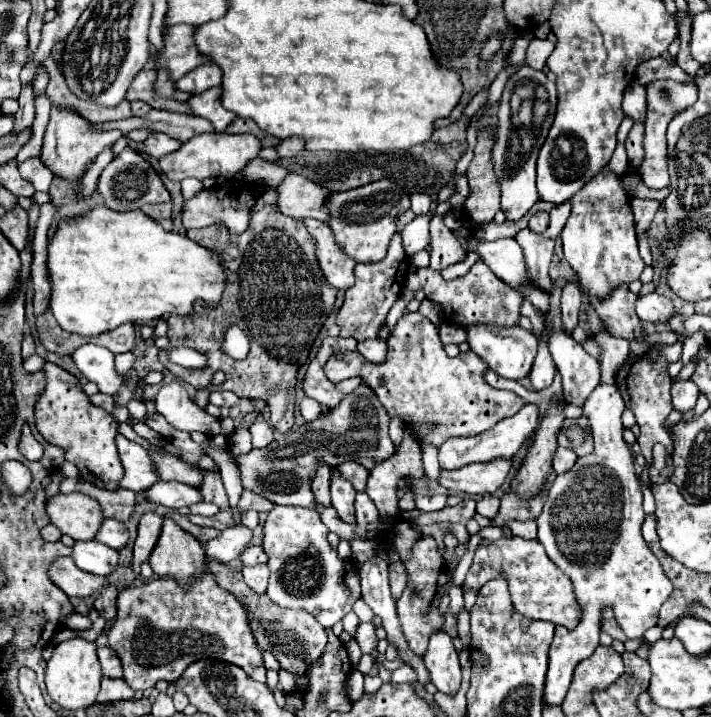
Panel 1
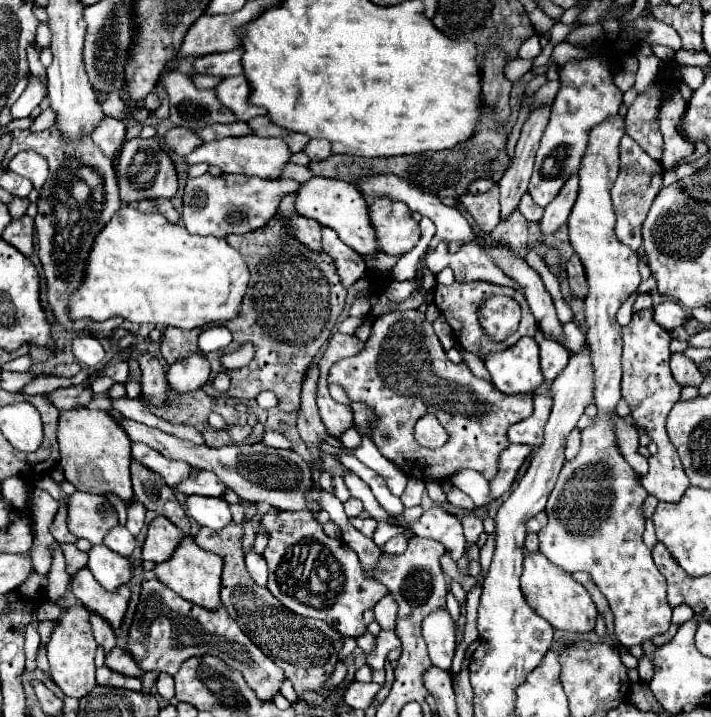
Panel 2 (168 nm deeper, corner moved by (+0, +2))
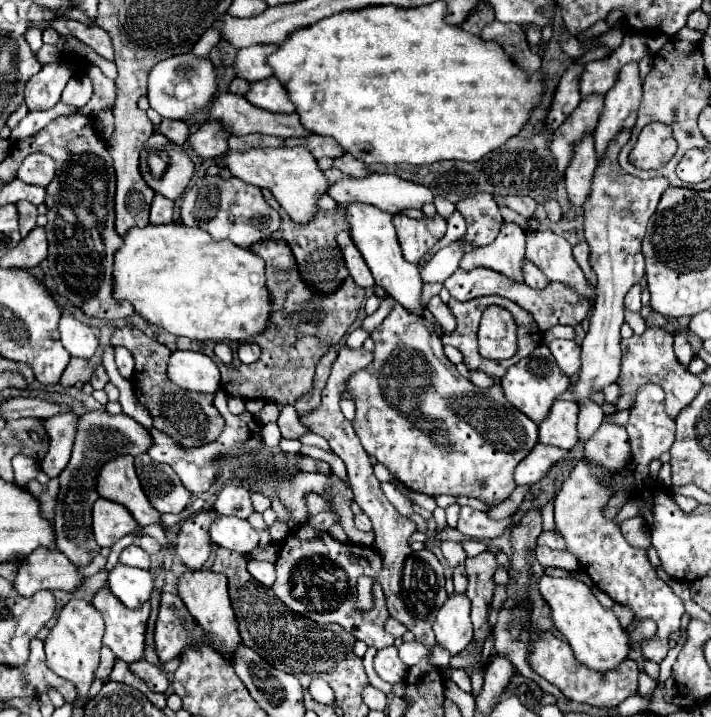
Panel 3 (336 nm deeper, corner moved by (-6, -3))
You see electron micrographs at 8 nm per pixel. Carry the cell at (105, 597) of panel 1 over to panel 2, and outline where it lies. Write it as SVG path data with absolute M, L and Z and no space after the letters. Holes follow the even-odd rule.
M90 615L90 623L92 623L92 631L96 641L104 647L104 651L110 651L116 645L116 635L112 631L112 627L108 627L108 623L104 623L100 619L100 615Z

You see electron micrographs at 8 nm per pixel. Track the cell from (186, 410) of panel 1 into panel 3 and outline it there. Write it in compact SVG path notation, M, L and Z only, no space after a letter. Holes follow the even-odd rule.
M172 350L166 368L168 378L186 390L216 392L220 386L220 370L216 362L200 352Z

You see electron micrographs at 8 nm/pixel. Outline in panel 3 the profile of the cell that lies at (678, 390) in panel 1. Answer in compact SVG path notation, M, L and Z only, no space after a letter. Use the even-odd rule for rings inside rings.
M674 334L674 352L676 352L676 356L678 356L678 360L684 364L684 366L688 366L688 362L694 358L694 352L692 352L692 346L688 344L688 340L686 340L686 336L684 334Z

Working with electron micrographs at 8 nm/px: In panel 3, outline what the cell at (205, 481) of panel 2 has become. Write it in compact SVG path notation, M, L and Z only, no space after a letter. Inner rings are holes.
M234 484L224 486L224 490L216 498L214 510L218 514L226 514L226 516L248 518L254 512L254 506L250 500L250 490L244 486L234 486Z

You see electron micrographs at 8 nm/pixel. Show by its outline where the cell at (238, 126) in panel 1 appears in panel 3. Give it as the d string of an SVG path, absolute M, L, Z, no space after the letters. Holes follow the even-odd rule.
M312 134L312 136L306 136L306 138L288 138L286 146L304 146L306 150L312 152L312 156L316 160L320 160L324 156L334 158L334 156L346 154L344 148L338 148L336 140L330 140L328 136L318 136L318 134Z

